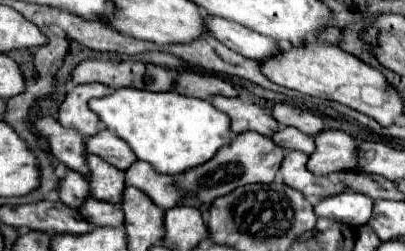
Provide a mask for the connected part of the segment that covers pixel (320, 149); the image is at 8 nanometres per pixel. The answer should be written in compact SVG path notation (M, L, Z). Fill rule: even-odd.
M321 130L315 136L315 152L307 160L307 168L317 176L357 168L357 140L341 130Z

